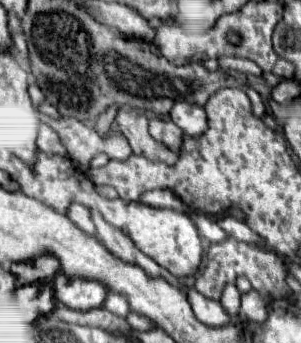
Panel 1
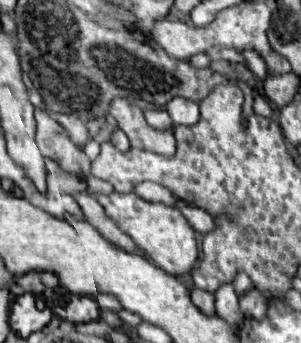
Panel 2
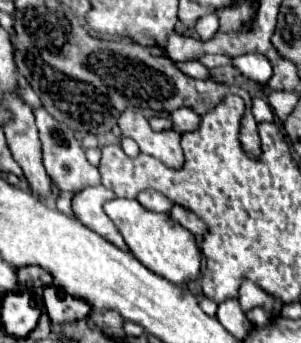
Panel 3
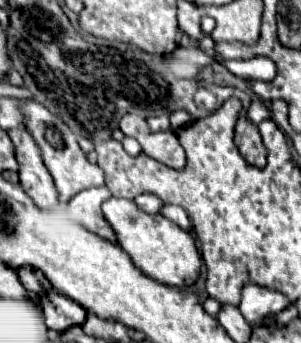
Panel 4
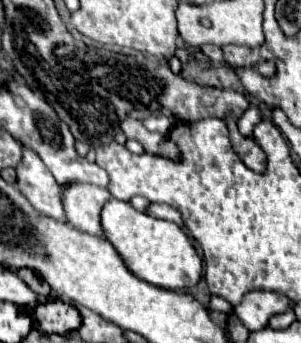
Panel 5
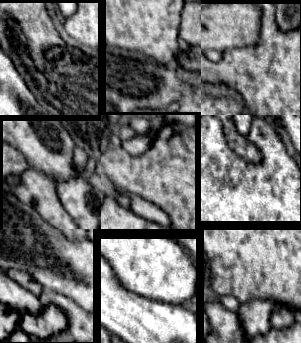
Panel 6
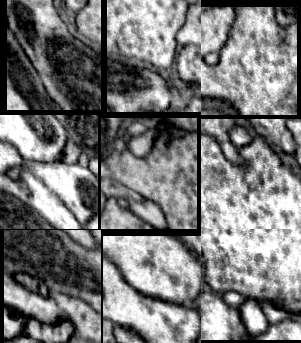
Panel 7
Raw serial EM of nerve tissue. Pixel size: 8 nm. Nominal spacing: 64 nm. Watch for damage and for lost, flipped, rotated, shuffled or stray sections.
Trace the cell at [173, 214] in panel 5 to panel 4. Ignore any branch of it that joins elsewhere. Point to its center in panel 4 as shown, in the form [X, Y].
[173, 213]

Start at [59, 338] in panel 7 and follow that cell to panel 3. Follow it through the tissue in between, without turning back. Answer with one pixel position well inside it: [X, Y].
[59, 307]

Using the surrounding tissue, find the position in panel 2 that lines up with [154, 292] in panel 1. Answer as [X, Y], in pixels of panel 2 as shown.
[150, 285]

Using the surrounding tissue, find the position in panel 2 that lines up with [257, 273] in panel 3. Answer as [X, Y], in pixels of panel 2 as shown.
[253, 266]

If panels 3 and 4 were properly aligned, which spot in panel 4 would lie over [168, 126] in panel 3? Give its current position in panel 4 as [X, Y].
[168, 126]

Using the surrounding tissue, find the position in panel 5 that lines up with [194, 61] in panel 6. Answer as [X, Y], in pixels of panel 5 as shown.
[189, 64]

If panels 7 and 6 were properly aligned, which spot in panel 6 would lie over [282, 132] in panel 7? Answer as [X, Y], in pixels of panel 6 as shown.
[281, 120]

